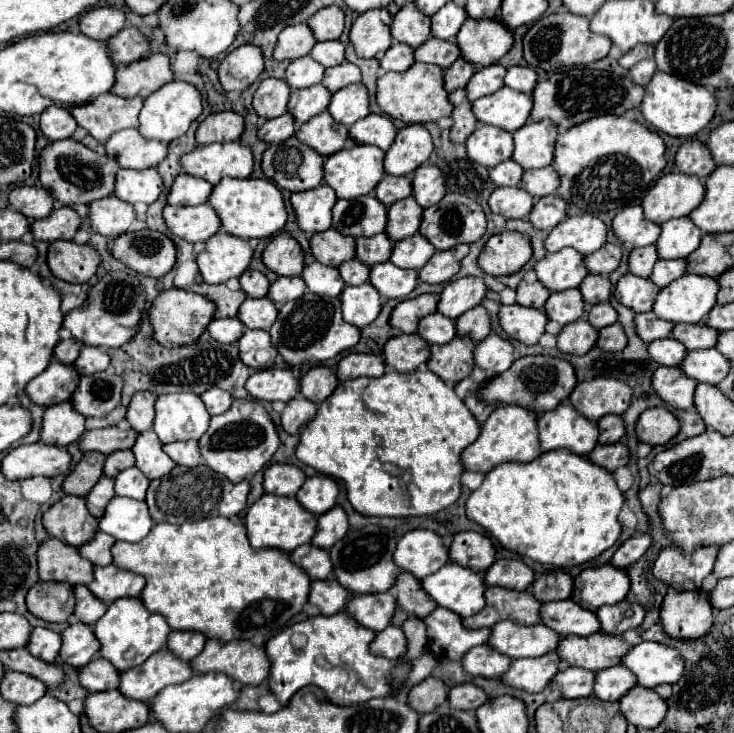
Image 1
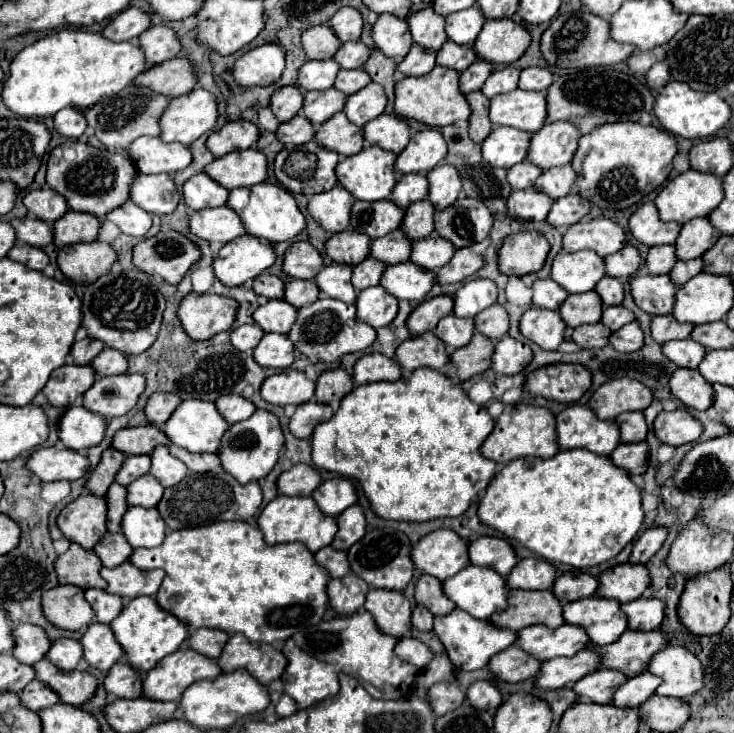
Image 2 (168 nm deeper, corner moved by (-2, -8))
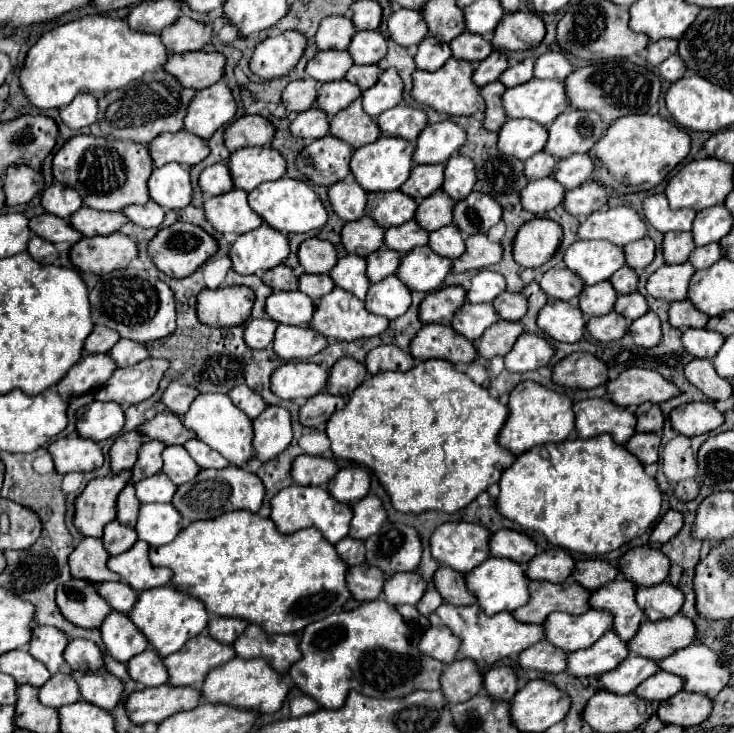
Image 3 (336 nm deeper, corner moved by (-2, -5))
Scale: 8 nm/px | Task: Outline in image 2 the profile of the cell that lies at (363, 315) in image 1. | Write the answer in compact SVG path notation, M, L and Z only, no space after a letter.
M370 286L358 294L356 308L358 308L360 322L366 322L374 328L382 328L382 326L388 326L396 318L398 300L394 296L388 296L384 288Z

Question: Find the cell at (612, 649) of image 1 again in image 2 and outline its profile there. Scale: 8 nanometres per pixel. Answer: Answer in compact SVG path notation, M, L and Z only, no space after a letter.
M626 630L614 644L596 646L594 648L602 656L602 668L614 668L624 672L626 676L638 676L648 670L652 656L668 646L668 638L660 630L636 632Z

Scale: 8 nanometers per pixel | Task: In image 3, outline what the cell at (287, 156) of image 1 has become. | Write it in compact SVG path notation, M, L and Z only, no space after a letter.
M326 135L322 139L316 139L310 145L306 145L294 163L306 181L310 181L314 185L330 187L330 185L334 185L334 183L338 183L350 175L350 169L348 169L350 155L352 155L352 147L348 143L344 143L332 135Z

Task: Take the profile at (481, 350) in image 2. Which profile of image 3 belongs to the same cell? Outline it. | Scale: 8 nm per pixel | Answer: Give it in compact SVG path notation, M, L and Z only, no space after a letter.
M498 321L492 327L484 331L484 335L474 343L478 357L482 359L492 359L496 355L506 355L518 335L522 333L520 323L510 323L510 321Z

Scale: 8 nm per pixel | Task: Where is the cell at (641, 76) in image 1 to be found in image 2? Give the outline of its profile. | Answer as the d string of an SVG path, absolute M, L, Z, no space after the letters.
M666 62L654 64L648 70L646 80L648 80L650 88L664 88L664 84L668 84L668 80L670 80L670 68L668 68L668 64Z

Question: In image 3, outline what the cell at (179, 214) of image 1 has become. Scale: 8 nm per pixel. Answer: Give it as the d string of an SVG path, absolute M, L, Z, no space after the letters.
M232 189L218 197L208 197L204 201L204 215L206 221L218 231L218 233L248 233L262 225L260 217L252 213L246 191Z

